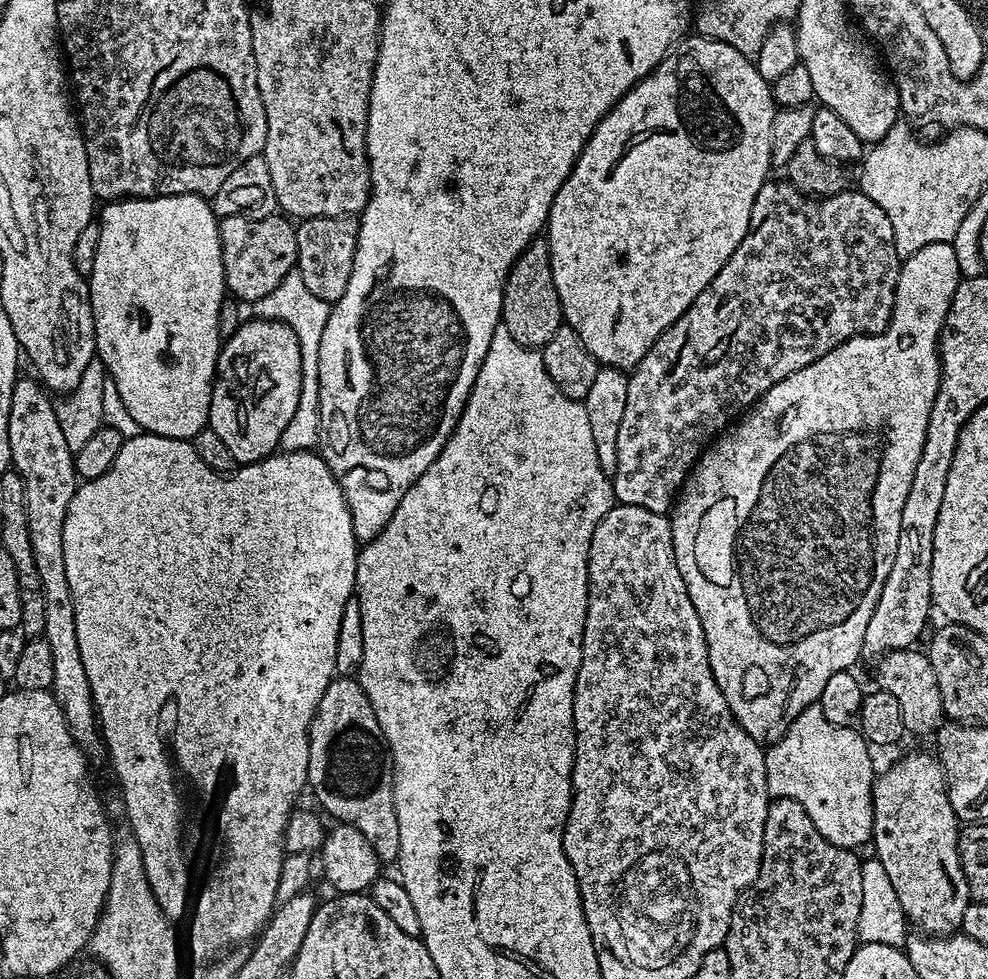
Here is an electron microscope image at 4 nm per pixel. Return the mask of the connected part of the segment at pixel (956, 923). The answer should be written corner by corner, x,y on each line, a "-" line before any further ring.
931,751
928,752
912,752
902,757
893,768
875,777
872,788
871,843
876,844
875,859
882,862
898,894
907,923
929,936
950,936
960,932
962,914
966,914
966,906
970,902
966,874
962,870
958,850
962,824
954,814
954,806
950,806
944,768
939,759

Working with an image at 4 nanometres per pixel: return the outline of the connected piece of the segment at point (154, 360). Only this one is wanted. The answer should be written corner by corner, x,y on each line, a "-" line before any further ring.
194,194
181,196
142,196
125,198
105,203
98,212
98,250
94,254
94,266
87,273
88,297
92,307
92,317
96,327
96,356
104,363
110,384
116,387
128,416
137,424
137,429
152,432
155,436
178,438
191,442
203,428
209,427
211,392
216,379
216,361
222,345
218,314
220,304
226,299
224,267
222,266
222,246
220,245
220,225
212,211
211,203
205,197

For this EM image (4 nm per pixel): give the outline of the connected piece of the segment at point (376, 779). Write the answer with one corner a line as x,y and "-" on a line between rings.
343,674
330,682
312,723
312,753
310,754
310,788
316,791
320,804
333,816
333,821
352,824
374,846
381,861
395,861
400,855
402,834
396,813
396,763
388,749
388,739
374,714
374,706
359,679

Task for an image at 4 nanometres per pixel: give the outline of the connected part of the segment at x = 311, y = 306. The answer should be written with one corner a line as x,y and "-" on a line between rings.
293,271
266,294
266,298
254,301
255,315
261,320
279,320
288,324
290,330
297,335
298,349
301,350
301,394
298,398
298,410
294,410
294,418
290,418
290,426
282,430
280,448
285,452
311,452
322,440
320,426
320,391
318,390
318,346
322,342
322,330
326,330
330,306
322,298
310,294
306,290
306,282
302,282
302,274

